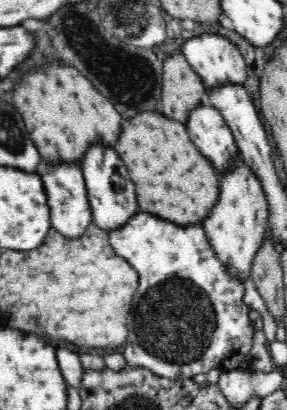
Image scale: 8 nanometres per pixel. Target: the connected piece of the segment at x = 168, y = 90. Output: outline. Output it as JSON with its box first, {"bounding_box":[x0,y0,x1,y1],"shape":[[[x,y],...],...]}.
{"bounding_box":[160,52,207,124],"shape":[[[182,52],[164,62],[160,113],[186,124],[192,110],[206,102],[207,91]]]}

